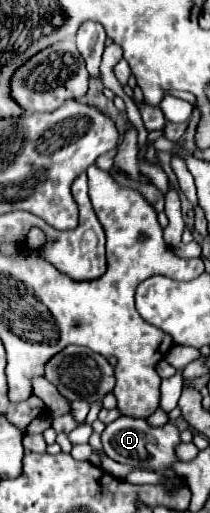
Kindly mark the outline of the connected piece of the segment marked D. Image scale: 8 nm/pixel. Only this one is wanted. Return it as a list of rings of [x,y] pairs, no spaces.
[[[119,417],[105,427],[105,431],[101,433],[101,441],[103,441],[103,451],[107,453],[107,457],[111,457],[113,461],[127,463],[127,465],[137,467],[137,469],[149,469],[149,471],[161,475],[163,487],[167,491],[175,491],[175,489],[187,485],[187,481],[171,469],[171,465],[179,461],[175,447],[181,443],[179,429],[173,423],[167,423],[163,427],[151,427],[145,419]]]

